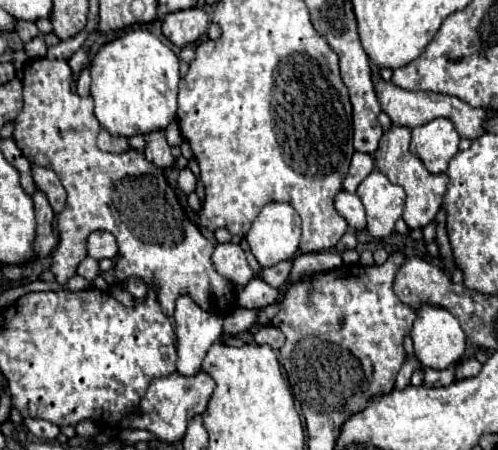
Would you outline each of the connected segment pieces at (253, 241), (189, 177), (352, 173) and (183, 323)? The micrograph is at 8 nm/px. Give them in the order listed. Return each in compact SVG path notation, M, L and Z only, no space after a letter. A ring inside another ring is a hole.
M268 202L254 220L252 228L248 230L246 240L260 266L274 266L282 260L292 260L298 252L298 242L300 242L300 216L290 204Z
M190 168L180 170L178 186L180 186L180 190L182 190L184 194L190 194L190 192L194 192L194 190L196 190L196 176L194 176L194 172L192 172Z
M354 152L352 162L350 162L350 170L344 178L344 190L348 192L356 192L356 186L374 170L374 160L370 154L364 152Z
M182 294L176 300L174 320L178 336L178 372L184 376L198 374L208 348L222 334L222 318L202 310L188 294Z

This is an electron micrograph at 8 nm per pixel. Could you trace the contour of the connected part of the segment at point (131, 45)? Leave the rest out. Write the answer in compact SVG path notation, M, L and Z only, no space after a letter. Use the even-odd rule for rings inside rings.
M132 28L124 32L120 38L102 46L90 64L90 76L92 76L90 96L94 98L94 114L102 128L106 128L110 134L130 138L134 134L150 134L164 130L170 122L174 122L180 80L180 58L174 54L172 48L162 44L148 30Z

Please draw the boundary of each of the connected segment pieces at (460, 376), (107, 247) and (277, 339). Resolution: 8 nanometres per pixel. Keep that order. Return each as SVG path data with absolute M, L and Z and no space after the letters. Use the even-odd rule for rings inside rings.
M462 358L456 364L456 380L464 380L464 378L470 378L470 376L476 376L480 372L480 368L482 368L482 364L476 358Z
M92 232L88 236L88 256L102 260L102 258L114 258L116 254L118 244L110 232Z
M264 326L264 328L260 328L260 330L254 334L254 340L256 340L258 344L268 344L268 346L272 346L274 350L280 350L282 344L284 344L284 334L282 334L278 328L274 328L274 326Z

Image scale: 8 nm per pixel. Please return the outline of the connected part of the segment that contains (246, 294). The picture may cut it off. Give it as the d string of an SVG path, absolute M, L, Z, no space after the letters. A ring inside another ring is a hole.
M254 278L248 282L248 286L238 294L240 306L270 306L278 300L278 290L268 286L262 278Z

